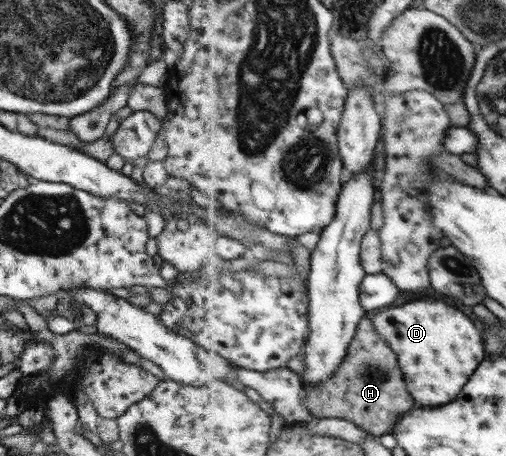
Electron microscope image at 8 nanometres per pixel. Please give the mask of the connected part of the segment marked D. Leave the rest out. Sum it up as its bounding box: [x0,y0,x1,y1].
[373,300,486,407]

